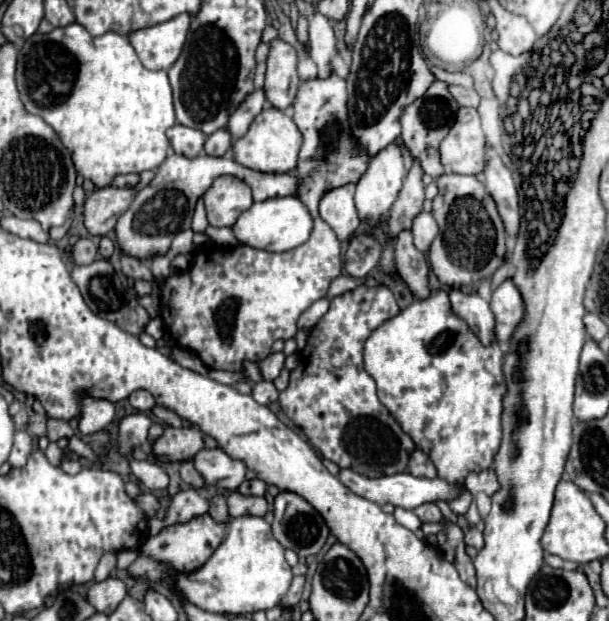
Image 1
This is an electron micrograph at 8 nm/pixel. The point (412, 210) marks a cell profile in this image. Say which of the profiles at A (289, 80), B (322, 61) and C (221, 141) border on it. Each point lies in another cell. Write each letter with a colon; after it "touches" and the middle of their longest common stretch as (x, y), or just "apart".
A: apart
B: apart
C: apart

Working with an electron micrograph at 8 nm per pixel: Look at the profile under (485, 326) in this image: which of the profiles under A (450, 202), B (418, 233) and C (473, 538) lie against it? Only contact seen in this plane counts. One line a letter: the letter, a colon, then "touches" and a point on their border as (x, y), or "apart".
A: touches (461, 291)
B: apart
C: apart

